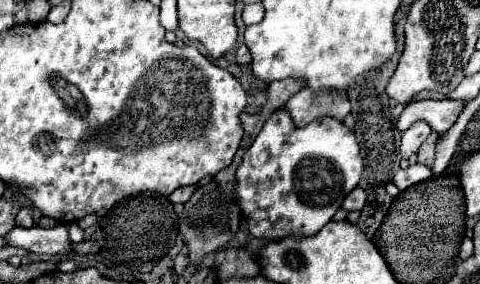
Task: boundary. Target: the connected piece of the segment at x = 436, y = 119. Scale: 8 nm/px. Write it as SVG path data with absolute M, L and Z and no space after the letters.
M450 98L410 102L398 118L398 130L400 132L408 130L414 124L414 120L426 120L432 130L442 134L456 122L462 108L464 108L462 100L450 100Z

